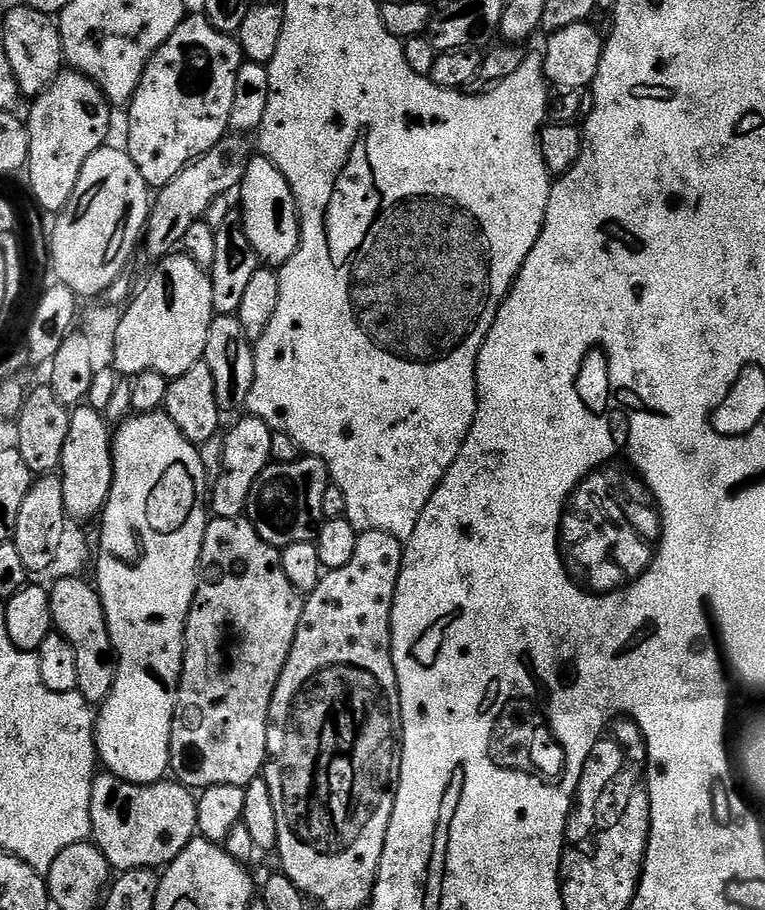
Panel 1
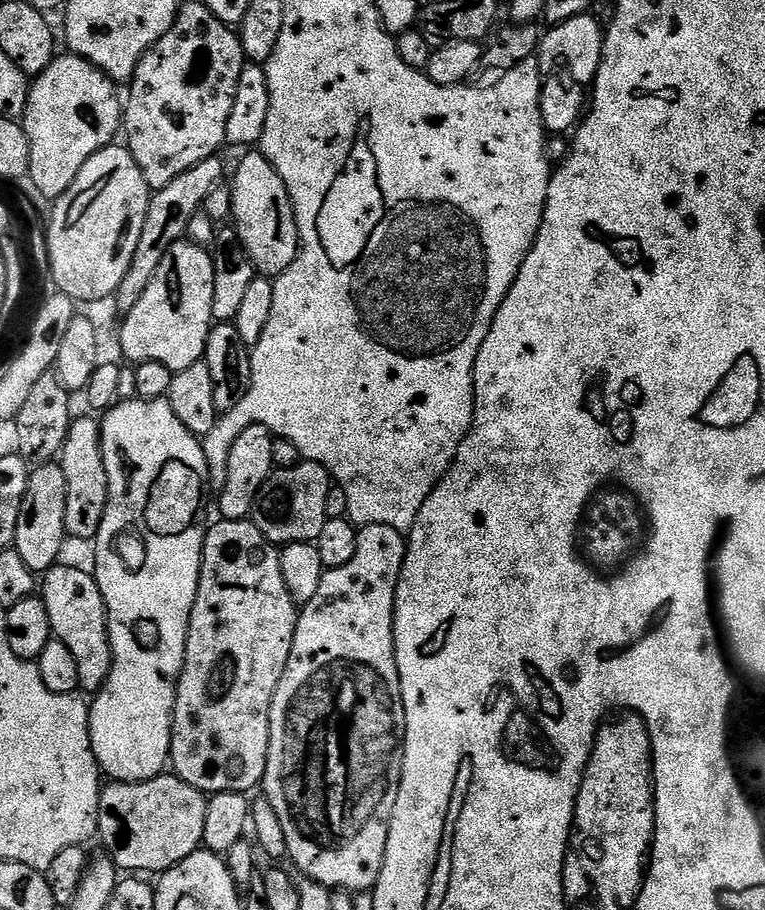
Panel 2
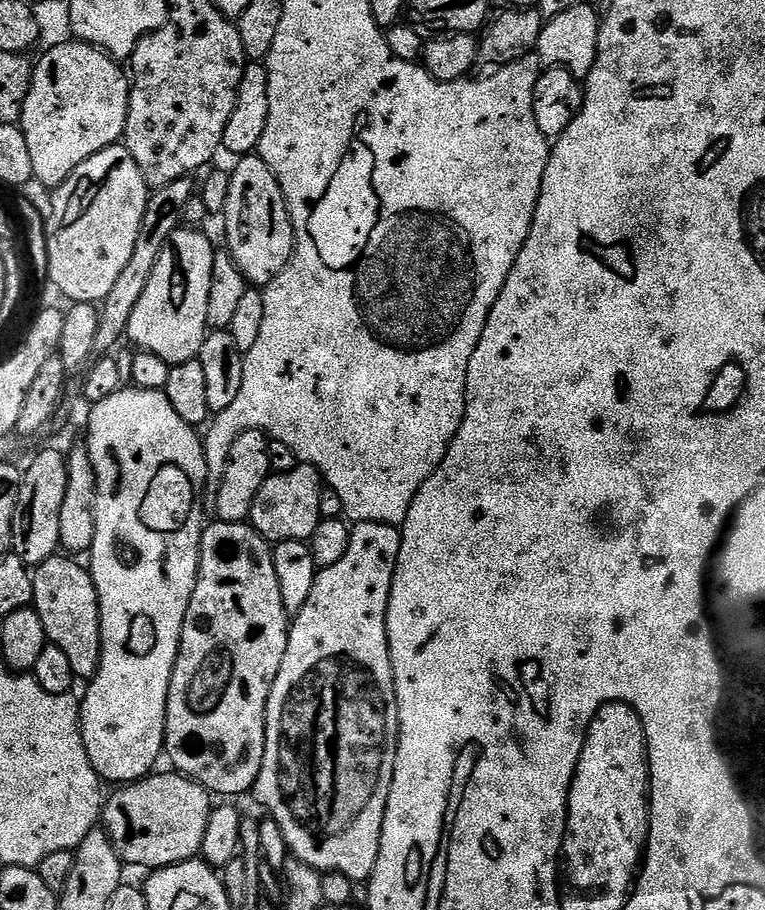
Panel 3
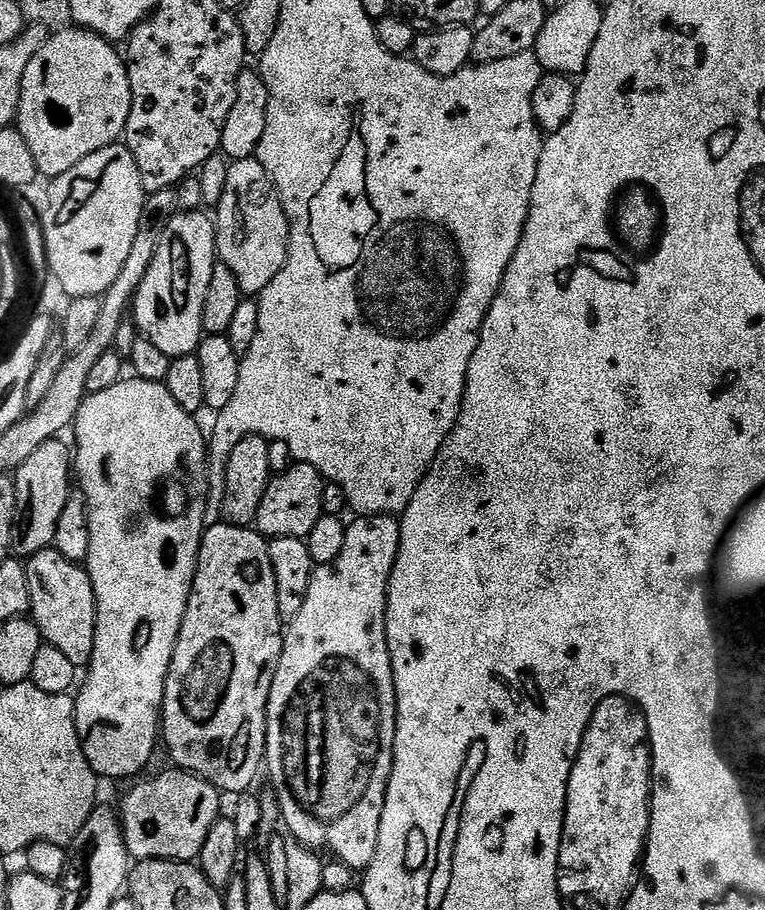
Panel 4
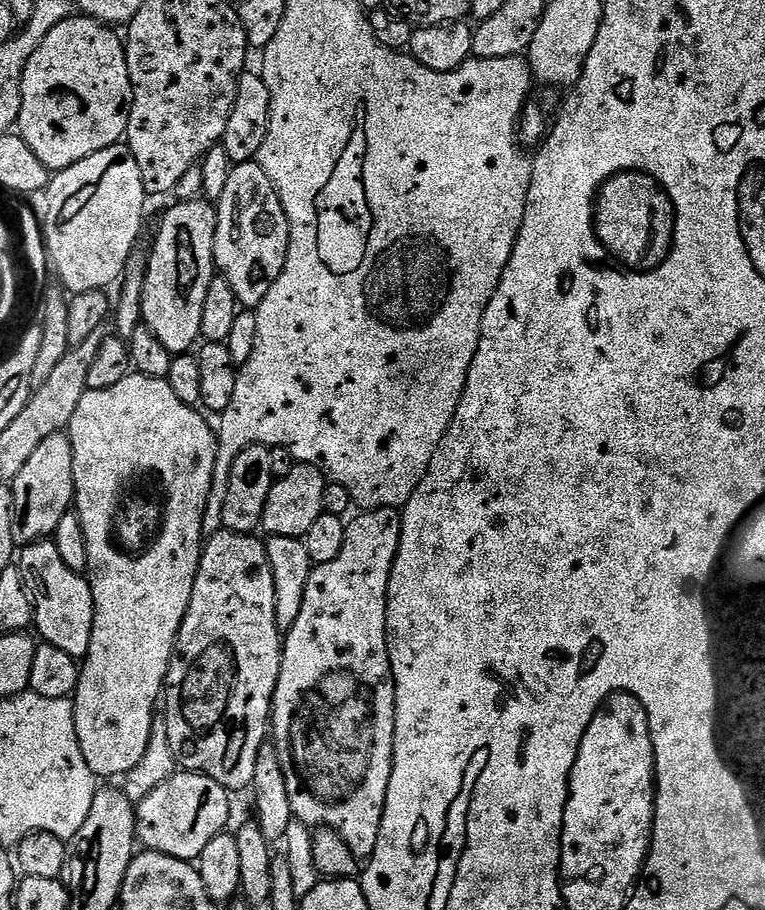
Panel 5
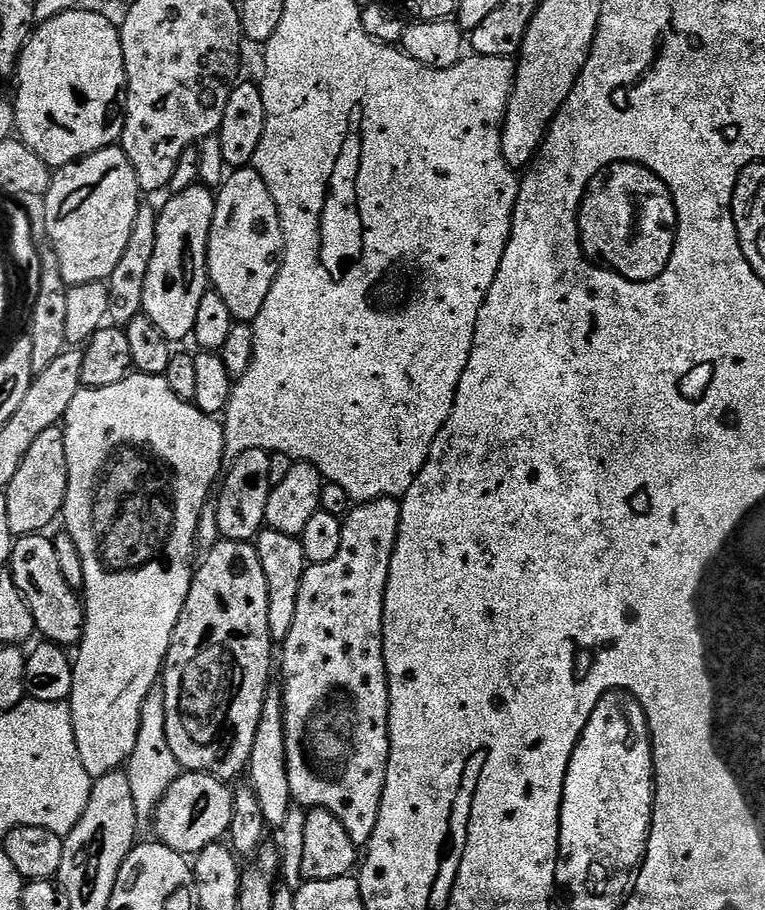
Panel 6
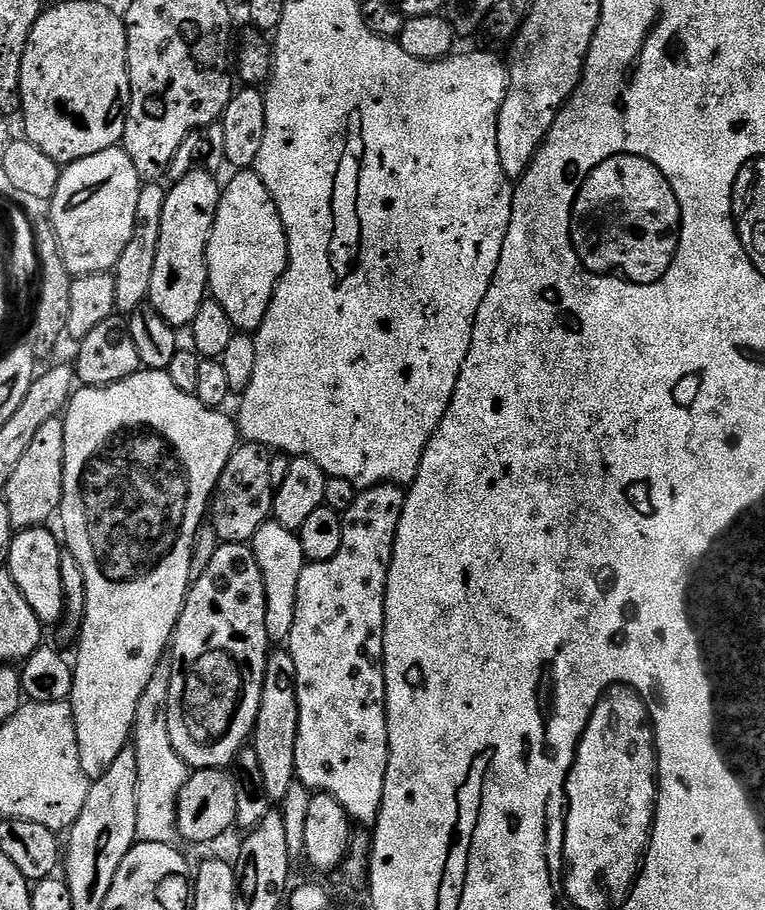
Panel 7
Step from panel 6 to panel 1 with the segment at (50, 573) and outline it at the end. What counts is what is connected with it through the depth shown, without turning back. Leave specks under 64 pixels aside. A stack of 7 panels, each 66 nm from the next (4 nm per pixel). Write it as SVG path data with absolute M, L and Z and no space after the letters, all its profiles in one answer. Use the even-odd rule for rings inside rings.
M80 576L66 577L55 581L48 593L52 628L64 637L78 658L78 682L76 687L87 699L89 705L99 706L110 694L116 681L116 653L112 647L110 630L104 617L100 593L91 583Z

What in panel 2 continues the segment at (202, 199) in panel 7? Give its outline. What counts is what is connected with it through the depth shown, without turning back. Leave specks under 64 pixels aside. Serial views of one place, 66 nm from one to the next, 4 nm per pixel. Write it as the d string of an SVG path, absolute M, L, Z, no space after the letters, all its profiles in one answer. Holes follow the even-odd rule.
M187 239L177 240L164 253L162 262L146 290L138 298L133 308L127 309L124 325L120 328L120 348L132 362L145 364L158 362L172 373L186 370L186 366L201 363L204 347L208 345L208 333L214 327L212 299L214 298L214 274L216 266L213 257L207 256L201 245Z

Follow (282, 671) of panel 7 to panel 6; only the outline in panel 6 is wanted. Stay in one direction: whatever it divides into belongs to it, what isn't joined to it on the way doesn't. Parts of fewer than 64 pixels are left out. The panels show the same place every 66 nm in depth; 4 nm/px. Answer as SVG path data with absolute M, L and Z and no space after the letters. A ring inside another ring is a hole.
M269 685L263 700L262 717L259 718L257 733L248 763L248 783L258 798L263 817L269 827L281 828L294 801L290 790L289 772L286 770L285 710L283 689Z

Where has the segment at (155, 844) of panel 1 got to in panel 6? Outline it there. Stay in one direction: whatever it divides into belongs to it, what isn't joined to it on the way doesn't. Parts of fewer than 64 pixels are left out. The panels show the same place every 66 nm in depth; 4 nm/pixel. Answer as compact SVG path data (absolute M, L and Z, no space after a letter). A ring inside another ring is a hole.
M185 771L166 790L155 810L155 839L185 854L199 854L206 846L223 841L232 821L233 795L233 789L211 772Z

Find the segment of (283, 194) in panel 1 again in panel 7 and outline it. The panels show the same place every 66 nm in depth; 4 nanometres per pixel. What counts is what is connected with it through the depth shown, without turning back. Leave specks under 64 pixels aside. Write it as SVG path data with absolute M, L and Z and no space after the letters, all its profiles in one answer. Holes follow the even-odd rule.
M240 170L235 175L229 184L223 185L218 214L208 235L208 292L211 299L226 310L226 318L230 318L237 333L255 334L262 326L262 318L266 318L266 310L276 293L276 283L284 276L288 265L288 239L278 206L260 175L255 170Z

